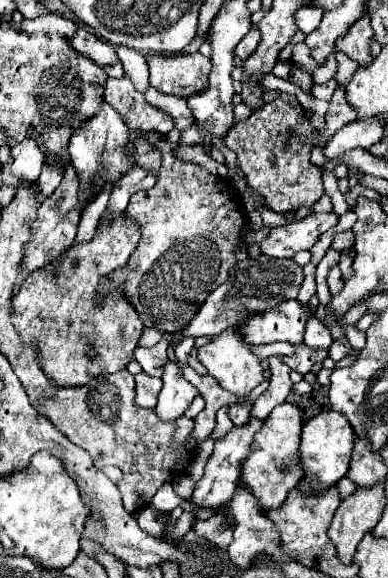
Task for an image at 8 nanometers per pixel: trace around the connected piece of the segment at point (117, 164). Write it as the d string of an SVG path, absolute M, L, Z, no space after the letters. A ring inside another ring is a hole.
M103 104L99 116L95 116L95 120L87 120L87 124L83 124L83 128L79 128L75 136L71 136L69 154L71 154L71 164L75 166L75 172L79 176L81 212L97 198L97 194L105 188L105 184L115 184L135 166L135 160L127 152L127 144L129 144L129 130L109 104ZM99 178L103 182L101 188L95 186Z

